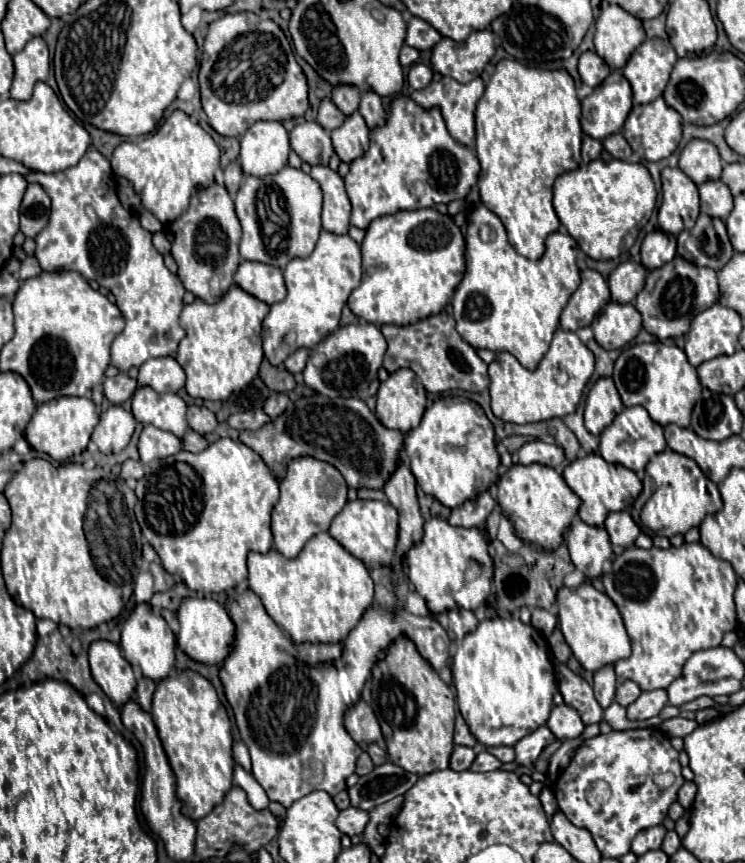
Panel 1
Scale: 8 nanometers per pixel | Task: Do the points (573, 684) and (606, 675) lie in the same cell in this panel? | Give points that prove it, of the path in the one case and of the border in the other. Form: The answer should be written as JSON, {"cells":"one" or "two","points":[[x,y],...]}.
{"cells":"two","points":[[592,684],[595,699],[599,702],[599,705],[601,705],[601,707],[604,710]]}

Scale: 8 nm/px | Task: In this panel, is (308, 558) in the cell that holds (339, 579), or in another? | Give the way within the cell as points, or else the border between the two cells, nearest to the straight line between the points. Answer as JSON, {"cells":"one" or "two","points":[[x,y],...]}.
{"cells":"one","points":[[327,561]]}

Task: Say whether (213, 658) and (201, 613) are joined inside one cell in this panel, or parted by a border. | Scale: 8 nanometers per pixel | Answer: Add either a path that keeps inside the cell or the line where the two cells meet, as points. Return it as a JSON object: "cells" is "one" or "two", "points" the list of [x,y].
{"cells":"one","points":[[211,634],[205,625]]}

